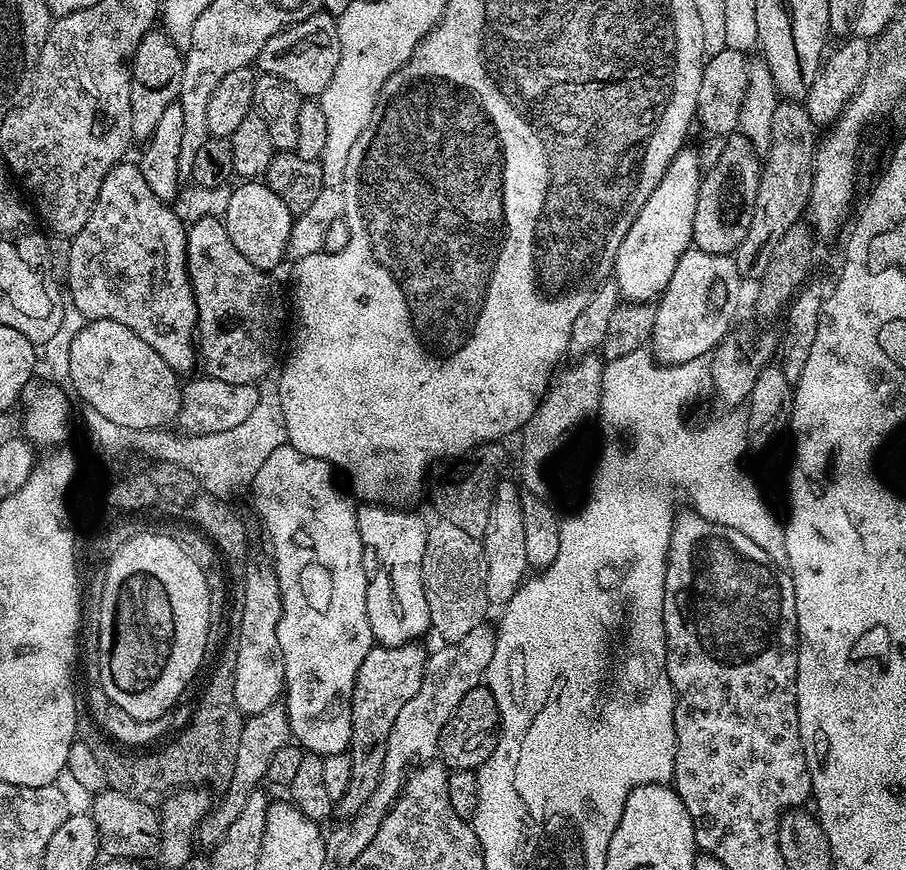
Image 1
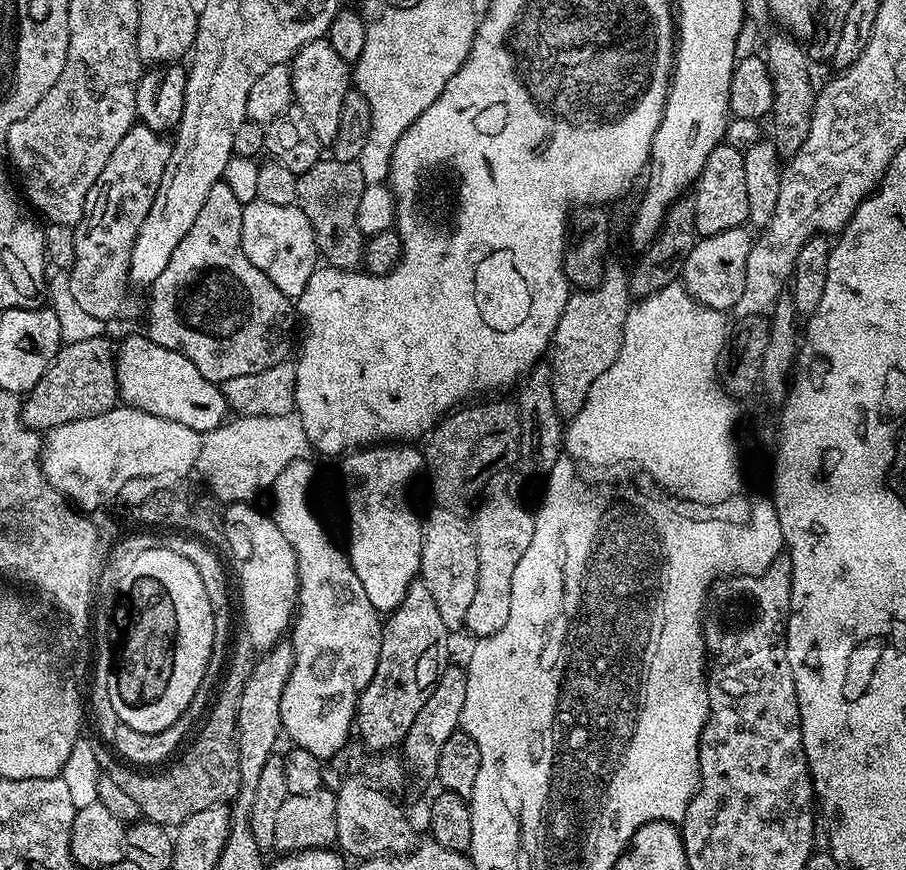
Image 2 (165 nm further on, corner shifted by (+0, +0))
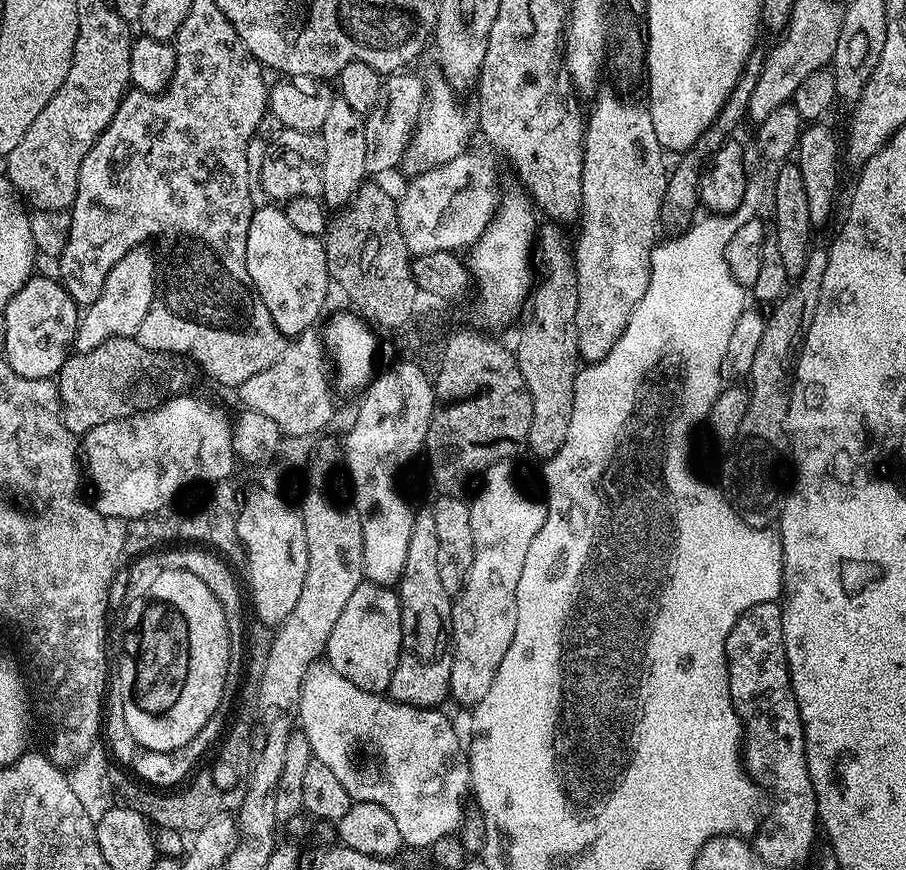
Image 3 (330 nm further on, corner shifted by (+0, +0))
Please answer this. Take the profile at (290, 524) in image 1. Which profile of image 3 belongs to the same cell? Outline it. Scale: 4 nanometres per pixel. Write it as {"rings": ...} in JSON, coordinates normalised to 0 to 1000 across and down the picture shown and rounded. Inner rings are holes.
{"rings":[[[398,670],[393,680],[386,683],[386,692],[382,692],[377,706],[373,706],[373,715],[369,715],[360,746],[361,762],[365,763],[370,772],[391,784],[391,789],[416,798],[428,794],[435,766],[439,766],[444,736],[442,686],[437,683],[424,685],[424,680],[421,672]]]}

